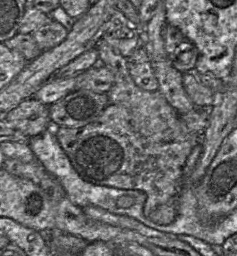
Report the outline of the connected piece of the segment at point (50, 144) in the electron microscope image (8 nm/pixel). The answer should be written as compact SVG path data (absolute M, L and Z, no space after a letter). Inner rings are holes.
M50 125L43 133L29 139L28 146L33 152L35 158L44 166L46 171L54 177L54 179L62 186L66 196L76 206L84 208L86 206L95 206L102 208L116 215L127 216L133 218L145 226L157 230L158 224L146 218L143 214L143 205L146 200L146 195L138 190L123 190L101 185L94 185L83 180L73 168L68 156L59 145L56 137L56 128ZM131 196L134 199L134 204L130 208L120 208L116 205L119 197Z

